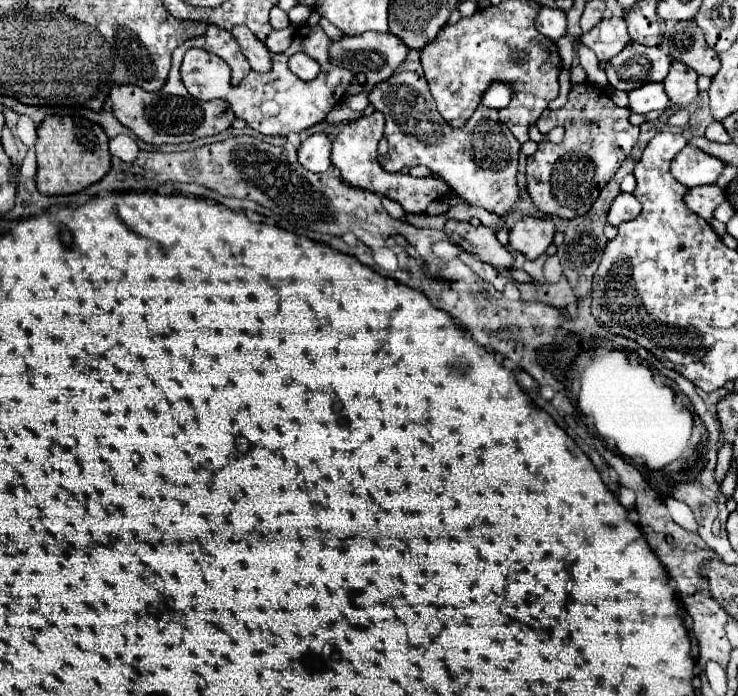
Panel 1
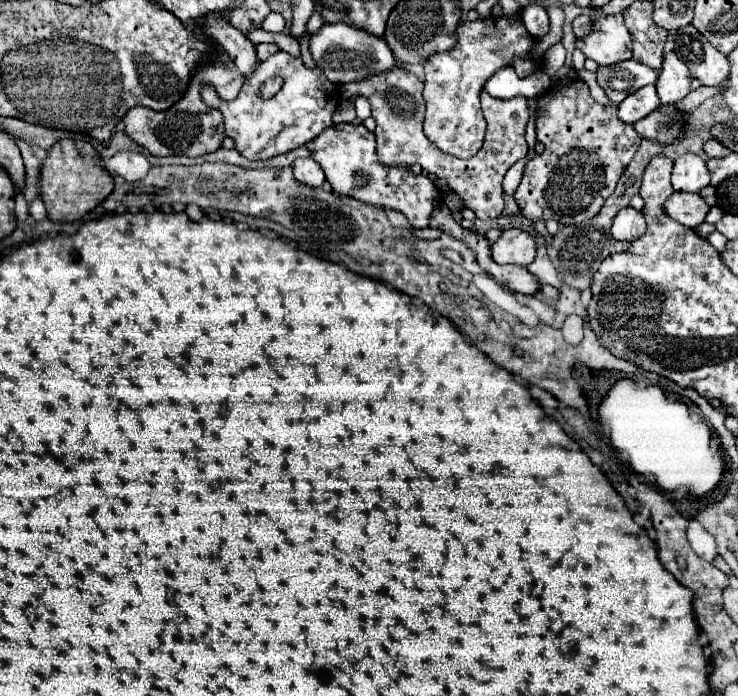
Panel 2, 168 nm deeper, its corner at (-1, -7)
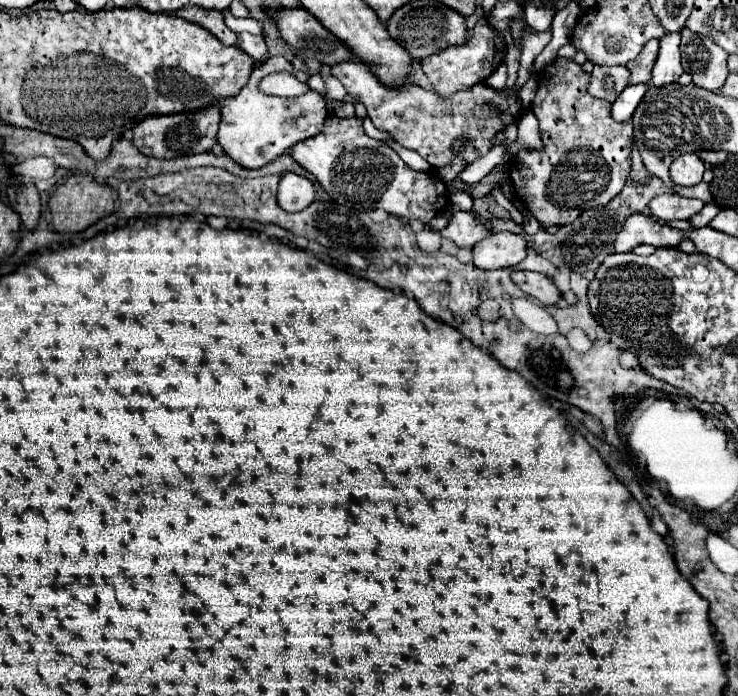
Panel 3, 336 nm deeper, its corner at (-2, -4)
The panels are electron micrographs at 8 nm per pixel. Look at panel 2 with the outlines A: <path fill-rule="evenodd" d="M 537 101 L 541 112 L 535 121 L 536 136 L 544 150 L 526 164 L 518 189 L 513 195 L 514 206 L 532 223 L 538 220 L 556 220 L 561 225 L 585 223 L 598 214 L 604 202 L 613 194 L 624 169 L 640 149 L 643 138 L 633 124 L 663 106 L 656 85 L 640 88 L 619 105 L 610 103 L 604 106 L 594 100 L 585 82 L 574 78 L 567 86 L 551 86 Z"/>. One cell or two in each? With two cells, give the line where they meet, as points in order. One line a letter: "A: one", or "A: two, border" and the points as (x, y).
A: two, border (619, 105), (618, 117), (632, 125)

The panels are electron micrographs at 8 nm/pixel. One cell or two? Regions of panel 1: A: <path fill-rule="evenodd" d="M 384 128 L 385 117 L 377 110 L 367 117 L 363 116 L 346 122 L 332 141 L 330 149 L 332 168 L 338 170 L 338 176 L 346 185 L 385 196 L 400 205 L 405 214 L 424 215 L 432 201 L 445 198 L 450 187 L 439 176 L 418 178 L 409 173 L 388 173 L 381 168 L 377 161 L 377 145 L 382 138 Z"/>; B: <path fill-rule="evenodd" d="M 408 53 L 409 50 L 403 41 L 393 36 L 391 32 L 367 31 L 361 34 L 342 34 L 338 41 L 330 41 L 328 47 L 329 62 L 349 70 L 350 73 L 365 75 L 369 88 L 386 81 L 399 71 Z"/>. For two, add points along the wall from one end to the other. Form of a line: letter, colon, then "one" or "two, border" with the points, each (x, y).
A: one
B: one

